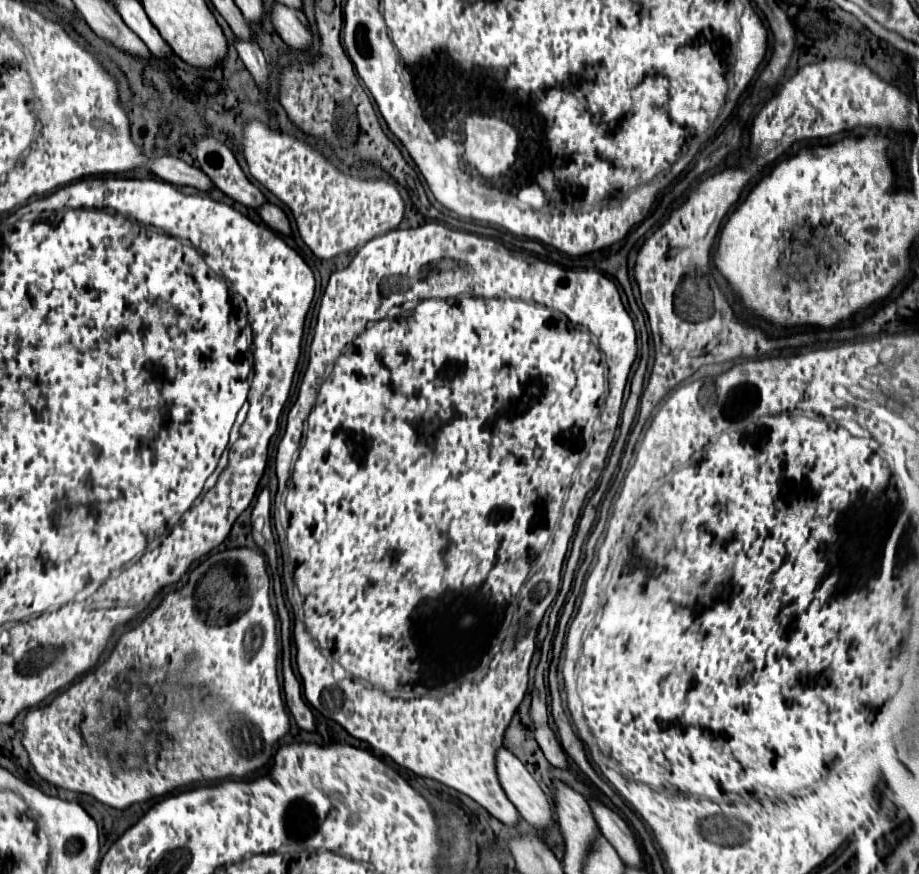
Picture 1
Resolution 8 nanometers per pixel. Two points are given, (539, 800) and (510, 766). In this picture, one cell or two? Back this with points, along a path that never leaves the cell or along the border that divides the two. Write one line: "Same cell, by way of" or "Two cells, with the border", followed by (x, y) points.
Same cell, by way of (518, 784)

